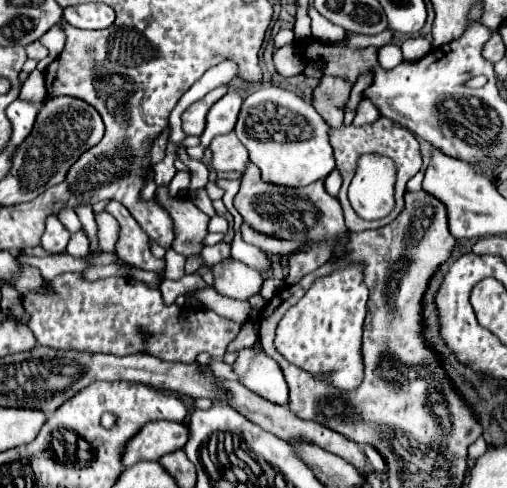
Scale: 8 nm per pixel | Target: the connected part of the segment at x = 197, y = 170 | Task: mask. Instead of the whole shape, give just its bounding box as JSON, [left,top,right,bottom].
[178,147,209,189]

